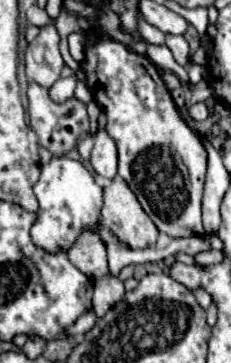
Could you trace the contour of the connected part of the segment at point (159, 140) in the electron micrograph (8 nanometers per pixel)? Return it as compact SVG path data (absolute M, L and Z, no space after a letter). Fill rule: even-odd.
M89 30L85 36L89 36L89 44L85 44L85 58L81 66L85 70L85 82L93 92L95 102L107 116L107 134L117 144L119 174L135 192L141 208L155 222L159 232L165 232L173 238L193 234L203 236L205 230L201 224L201 194L207 172L207 150L201 144L201 136L185 124L155 64L147 56L129 50L125 44L99 30Z

